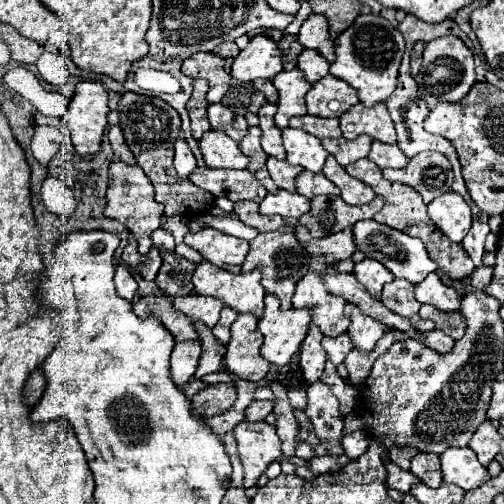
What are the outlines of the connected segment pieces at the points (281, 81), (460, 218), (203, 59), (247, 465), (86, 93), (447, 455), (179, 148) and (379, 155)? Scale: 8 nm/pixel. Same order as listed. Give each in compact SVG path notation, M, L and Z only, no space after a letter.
M294 68L290 72L282 70L274 80L274 86L278 90L278 112L274 116L276 126L282 130L288 126L288 120L292 116L304 116L306 114L306 104L304 96L310 90L310 84L306 82L304 74Z
M446 192L428 204L428 216L452 242L462 242L472 224L470 206L458 192Z
M212 52L192 54L182 62L182 72L190 78L204 78L210 82L210 90L206 94L206 100L210 104L220 102L232 82L230 72L224 70L224 58Z
M244 420L234 428L234 436L246 472L242 488L256 486L256 480L266 470L266 466L282 458L282 448L280 448L280 438L276 436L276 428L268 426L266 422Z
M82 80L76 84L76 94L68 104L64 120L72 134L74 150L80 156L98 152L108 112L108 92L100 82Z
M448 448L440 454L442 482L460 486L464 492L480 488L490 480L488 470L476 460L476 454L466 448Z
M184 140L176 142L176 156L174 156L174 168L182 180L190 178L190 174L196 170L196 158L190 152L188 144Z
M372 142L372 150L368 158L378 164L382 170L384 168L406 168L408 158L402 154L398 144L384 144L384 142Z

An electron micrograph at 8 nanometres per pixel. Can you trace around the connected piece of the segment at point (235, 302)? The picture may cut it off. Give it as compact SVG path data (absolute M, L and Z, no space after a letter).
M202 260L200 264L196 264L192 284L196 294L218 298L240 314L256 314L260 318L264 312L266 292L260 284L260 272L232 274Z

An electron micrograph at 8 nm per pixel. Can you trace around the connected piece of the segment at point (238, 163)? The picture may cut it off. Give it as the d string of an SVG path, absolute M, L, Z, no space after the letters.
M208 130L200 140L200 150L206 166L212 168L246 168L248 156L244 156L236 142L224 132Z

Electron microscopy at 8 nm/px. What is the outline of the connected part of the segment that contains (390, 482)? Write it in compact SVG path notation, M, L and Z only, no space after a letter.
M392 462L386 464L386 472L388 472L386 486L392 488L392 490L398 490L402 494L406 494L414 484L420 482L416 476L412 476L412 472L406 472L402 468L396 468L396 464L392 464Z

